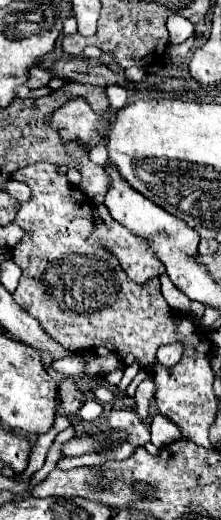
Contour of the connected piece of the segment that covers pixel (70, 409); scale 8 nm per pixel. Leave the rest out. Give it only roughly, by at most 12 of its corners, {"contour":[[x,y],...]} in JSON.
{"contour":[[72,380],[60,384],[60,406],[66,416],[80,410],[82,392]]}

